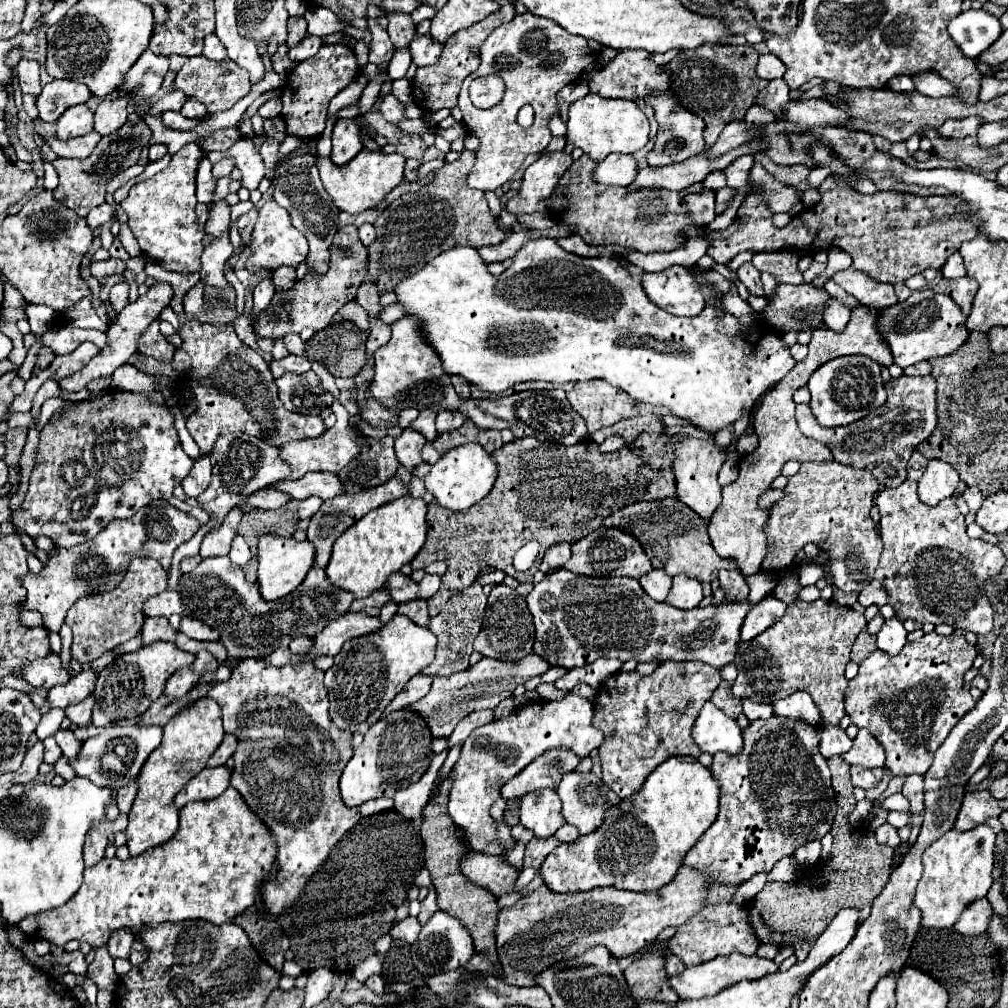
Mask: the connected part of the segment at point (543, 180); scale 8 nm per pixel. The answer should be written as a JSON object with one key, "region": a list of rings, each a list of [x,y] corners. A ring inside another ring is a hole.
{"region":[[[565,151],[545,153],[523,175],[523,187],[515,199],[507,201],[507,209],[515,215],[545,211],[545,199],[553,193],[559,177],[571,167],[573,159]]]}

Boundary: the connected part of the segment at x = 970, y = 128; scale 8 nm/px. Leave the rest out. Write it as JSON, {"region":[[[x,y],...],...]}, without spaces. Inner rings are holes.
{"region":[[[949,119],[937,129],[937,133],[939,133],[939,137],[945,137],[945,139],[961,139],[961,137],[975,135],[977,127],[981,123],[983,123],[981,119],[963,119],[963,121]]]}

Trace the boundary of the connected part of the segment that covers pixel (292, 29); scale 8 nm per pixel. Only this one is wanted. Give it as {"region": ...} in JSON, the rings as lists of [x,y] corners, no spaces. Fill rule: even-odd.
{"region":[[[289,17],[287,47],[297,45],[305,35],[307,35],[307,21],[305,21],[305,17]]]}

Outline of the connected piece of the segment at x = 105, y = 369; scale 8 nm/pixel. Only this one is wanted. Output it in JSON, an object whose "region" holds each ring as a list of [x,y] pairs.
{"region":[[[163,281],[153,283],[143,297],[139,297],[135,303],[129,303],[129,305],[119,313],[117,323],[111,323],[111,325],[109,325],[109,331],[107,331],[107,335],[109,335],[109,347],[101,349],[101,353],[99,353],[95,359],[91,359],[81,371],[77,371],[77,373],[65,377],[63,381],[59,381],[61,389],[81,391],[81,389],[87,387],[89,381],[99,379],[99,377],[109,377],[109,375],[113,375],[113,371],[115,371],[117,367],[125,365],[127,359],[137,351],[137,339],[143,335],[143,331],[149,327],[149,323],[151,323],[153,319],[157,319],[159,313],[161,313],[165,307],[169,307],[171,299],[173,299],[173,289],[171,289],[169,283],[163,283]]]}

